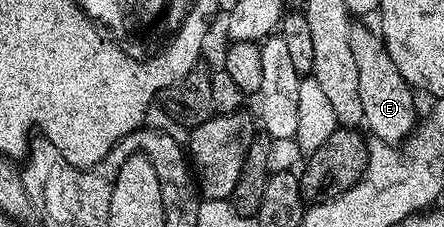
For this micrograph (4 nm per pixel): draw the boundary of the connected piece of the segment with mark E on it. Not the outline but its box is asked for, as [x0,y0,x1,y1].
[349,23,417,145]

